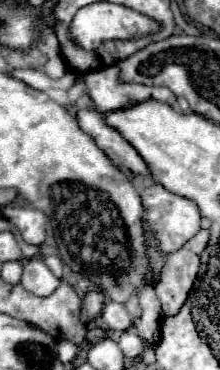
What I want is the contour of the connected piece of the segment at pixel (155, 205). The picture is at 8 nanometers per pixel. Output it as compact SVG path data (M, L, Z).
M153 185L141 191L141 201L143 201L143 219L149 225L149 229L153 231L157 243L159 243L159 251L161 253L171 253L181 249L201 227L201 213L197 209L197 205L193 201L187 201L185 197L179 197L171 191L167 191L163 185Z

